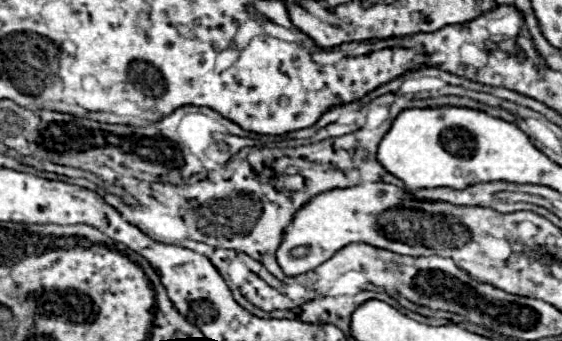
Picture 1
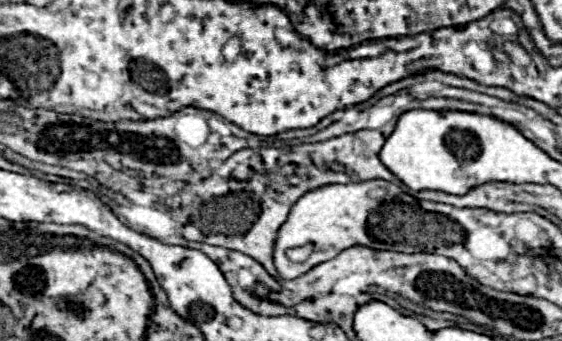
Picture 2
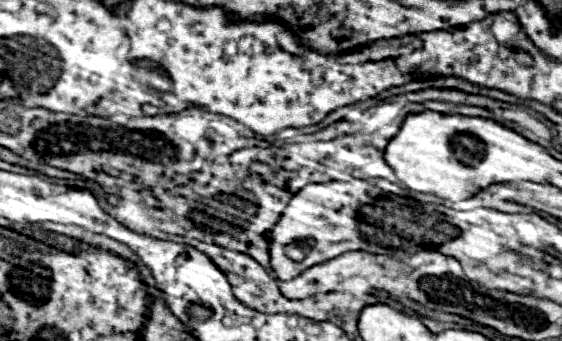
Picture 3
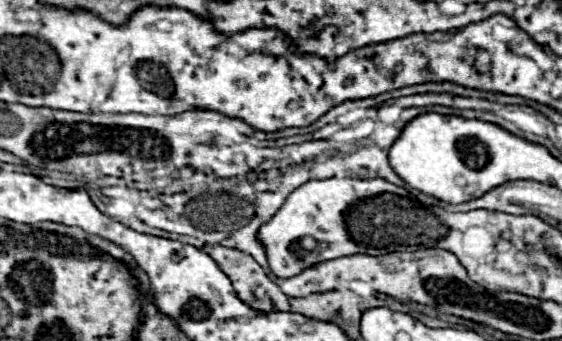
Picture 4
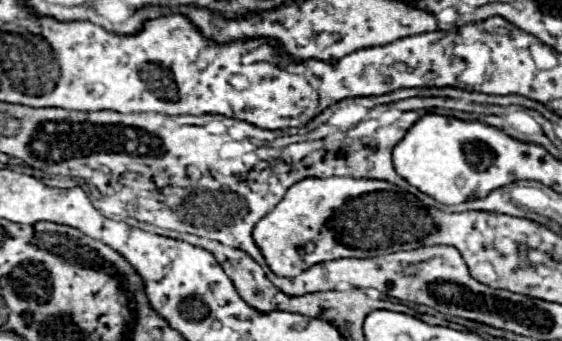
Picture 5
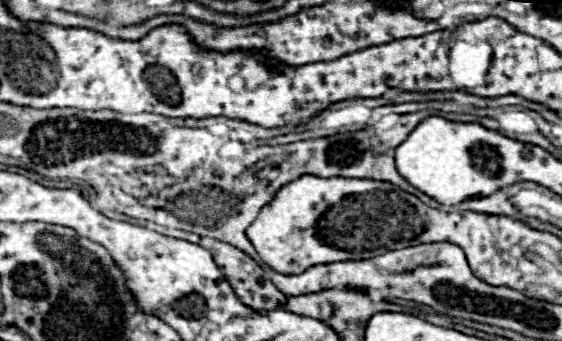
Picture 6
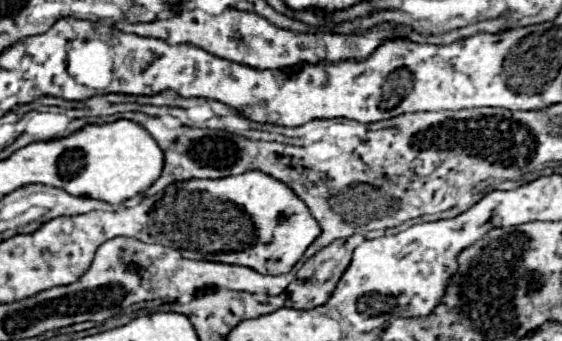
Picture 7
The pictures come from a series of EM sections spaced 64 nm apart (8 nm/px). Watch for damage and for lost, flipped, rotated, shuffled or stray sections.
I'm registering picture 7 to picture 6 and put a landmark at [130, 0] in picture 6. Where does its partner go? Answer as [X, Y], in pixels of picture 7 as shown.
[431, 0]

